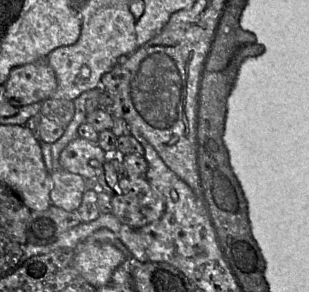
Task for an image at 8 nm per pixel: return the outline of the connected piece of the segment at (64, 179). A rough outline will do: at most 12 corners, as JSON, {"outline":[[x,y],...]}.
{"outline":[[65,169],[51,173],[53,206],[76,211],[85,178]]}

